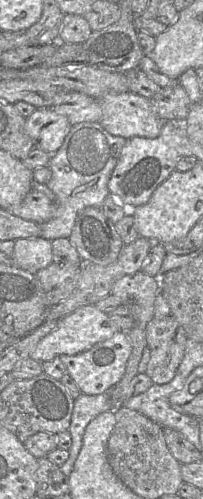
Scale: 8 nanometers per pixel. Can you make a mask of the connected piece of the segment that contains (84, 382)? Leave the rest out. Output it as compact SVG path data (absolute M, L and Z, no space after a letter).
M117 331L111 338L97 343L87 351L77 355L62 355L59 358L83 395L99 395L110 392L121 381L131 352L132 346L127 333Z

